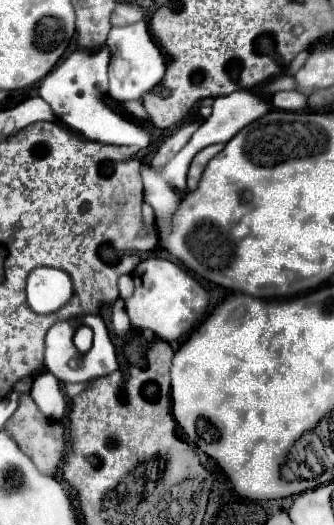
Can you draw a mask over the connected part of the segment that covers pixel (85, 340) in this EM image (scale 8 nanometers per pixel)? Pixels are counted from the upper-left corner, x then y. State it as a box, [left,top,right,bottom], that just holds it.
[74,326,92,352]

